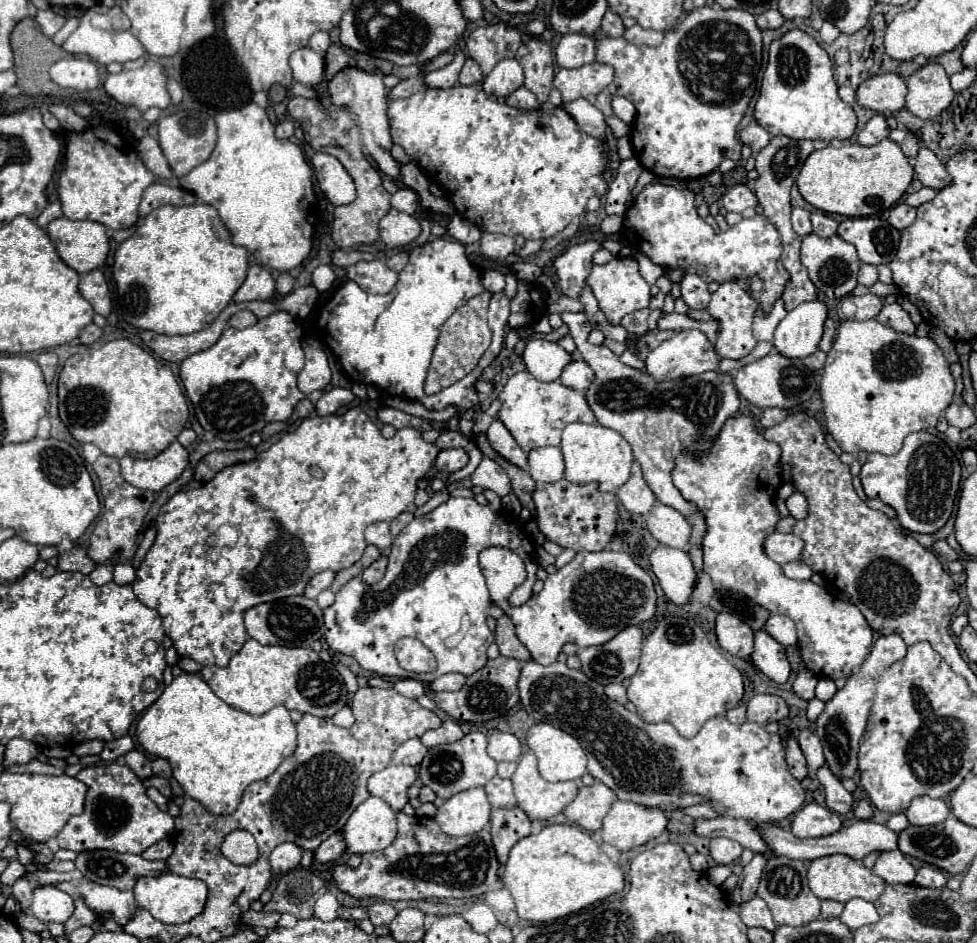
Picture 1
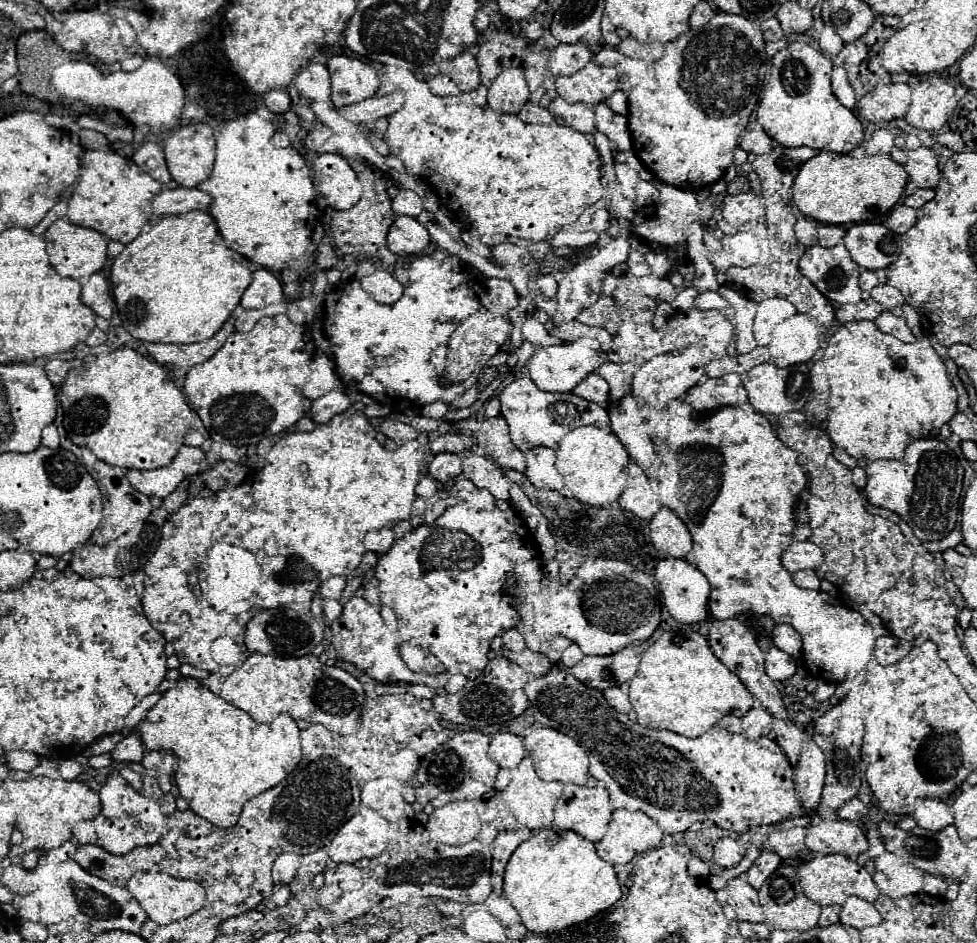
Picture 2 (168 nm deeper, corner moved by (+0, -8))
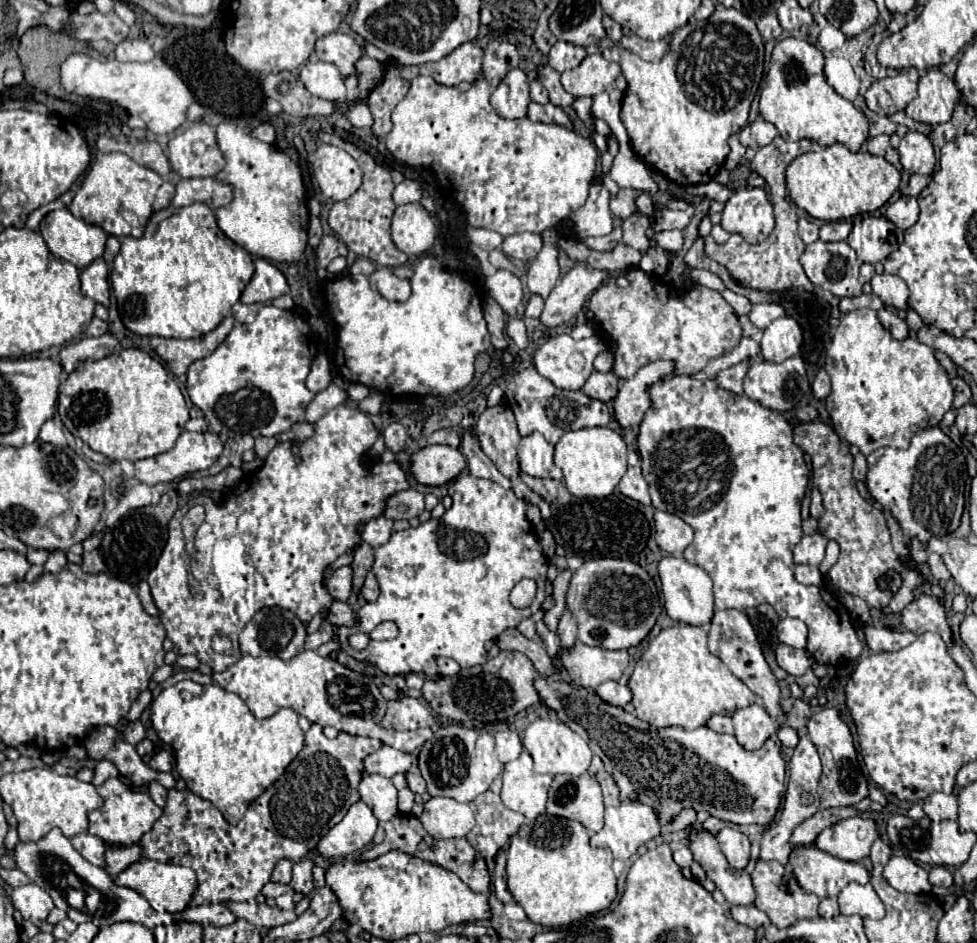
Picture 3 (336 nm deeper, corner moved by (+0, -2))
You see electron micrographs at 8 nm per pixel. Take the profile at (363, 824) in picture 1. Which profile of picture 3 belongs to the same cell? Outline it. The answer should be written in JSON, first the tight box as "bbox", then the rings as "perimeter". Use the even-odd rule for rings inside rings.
{"bbox":[317,802,377,858],"perimeter":[[[355,802],[347,816],[335,824],[317,844],[317,852],[323,858],[345,858],[349,854],[357,854],[357,850],[365,848],[373,842],[377,830],[377,818],[369,812],[365,802]]]}

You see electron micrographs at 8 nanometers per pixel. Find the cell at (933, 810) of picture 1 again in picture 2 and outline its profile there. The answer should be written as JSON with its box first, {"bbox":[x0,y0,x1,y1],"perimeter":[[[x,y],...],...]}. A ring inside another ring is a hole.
{"bbox":[913,798,953,830],"perimeter":[[[923,798],[917,802],[913,820],[917,826],[925,830],[941,830],[953,824],[953,816],[949,812],[949,804],[937,798]]]}

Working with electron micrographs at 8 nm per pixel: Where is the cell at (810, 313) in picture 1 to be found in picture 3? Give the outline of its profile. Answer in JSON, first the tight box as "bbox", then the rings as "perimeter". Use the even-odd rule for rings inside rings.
{"bbox":[759,316,801,362],"perimeter":[[[787,316],[777,318],[763,330],[763,338],[759,342],[761,356],[769,362],[783,362],[795,354],[799,354],[801,348],[801,328],[797,328],[795,320],[789,320]]]}

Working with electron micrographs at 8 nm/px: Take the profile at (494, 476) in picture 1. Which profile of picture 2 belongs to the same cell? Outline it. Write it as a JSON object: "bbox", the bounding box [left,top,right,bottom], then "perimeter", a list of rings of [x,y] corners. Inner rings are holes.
{"bbox":[469,458,511,502],"perimeter":[[[475,458],[473,460],[473,472],[469,480],[477,486],[487,490],[493,498],[507,502],[509,500],[509,490],[511,490],[511,480],[495,466],[493,460],[489,458]]]}

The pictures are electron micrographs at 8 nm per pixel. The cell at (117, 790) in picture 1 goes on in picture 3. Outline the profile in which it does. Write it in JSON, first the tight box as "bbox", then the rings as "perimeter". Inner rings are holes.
{"bbox":[89,778,163,844],"perimeter":[[[117,778],[105,780],[99,786],[99,796],[103,798],[103,806],[89,814],[89,820],[91,820],[89,834],[99,836],[101,840],[111,842],[111,844],[135,844],[135,842],[139,842],[139,838],[145,832],[149,832],[149,828],[153,828],[155,820],[159,820],[163,814],[163,810],[157,804],[153,804],[149,794],[133,792],[129,786],[125,786]]]}

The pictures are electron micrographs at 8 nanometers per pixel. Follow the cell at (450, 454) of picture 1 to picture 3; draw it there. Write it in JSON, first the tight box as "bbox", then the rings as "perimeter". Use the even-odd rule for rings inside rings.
{"bbox":[411,444,465,486],"perimeter":[[[443,444],[425,446],[411,456],[411,474],[425,486],[443,486],[457,478],[465,466],[463,454]]]}

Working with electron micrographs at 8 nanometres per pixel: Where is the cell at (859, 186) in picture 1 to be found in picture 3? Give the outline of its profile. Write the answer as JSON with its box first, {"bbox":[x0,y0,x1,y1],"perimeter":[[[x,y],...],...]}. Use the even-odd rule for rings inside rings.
{"bbox":[787,144,901,220],"perimeter":[[[833,144],[819,152],[797,156],[787,166],[787,190],[791,200],[817,220],[845,220],[863,212],[881,208],[895,190],[899,190],[901,173],[885,158],[869,152],[851,152],[843,144]]]}

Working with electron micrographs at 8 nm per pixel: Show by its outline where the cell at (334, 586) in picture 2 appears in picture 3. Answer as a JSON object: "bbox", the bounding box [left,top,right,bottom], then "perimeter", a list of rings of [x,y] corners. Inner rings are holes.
{"bbox":[327,566,353,602],"perimeter":[[[343,566],[333,572],[333,576],[327,584],[327,590],[335,600],[345,602],[351,596],[351,586],[353,586],[353,570],[351,570],[351,566]]]}

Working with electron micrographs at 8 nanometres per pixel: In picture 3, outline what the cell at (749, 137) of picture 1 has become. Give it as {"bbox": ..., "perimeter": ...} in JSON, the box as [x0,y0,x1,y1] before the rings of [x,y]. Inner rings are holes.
{"bbox":[739,116,777,150],"perimeter":[[[761,116],[755,122],[747,124],[739,134],[741,144],[749,146],[749,148],[755,148],[755,150],[761,148],[761,146],[767,146],[775,136],[777,136],[777,128],[771,122],[763,120]]]}

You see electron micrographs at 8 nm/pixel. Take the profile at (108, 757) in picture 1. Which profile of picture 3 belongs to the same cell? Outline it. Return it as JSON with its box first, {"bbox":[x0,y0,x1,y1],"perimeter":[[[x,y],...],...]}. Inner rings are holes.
{"bbox":[125,720,145,744],"perimeter":[[[135,720],[135,722],[127,722],[127,728],[125,728],[125,740],[129,744],[139,744],[141,740],[145,738],[145,726],[141,724],[141,720]]]}

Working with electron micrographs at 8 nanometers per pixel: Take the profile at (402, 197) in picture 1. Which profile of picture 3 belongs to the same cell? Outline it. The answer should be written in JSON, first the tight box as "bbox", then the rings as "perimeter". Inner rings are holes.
{"bbox":[393,178,423,206],"perimeter":[[[405,178],[399,186],[395,186],[395,192],[393,192],[393,202],[399,206],[399,204],[409,204],[409,202],[419,202],[423,196],[423,190],[421,190],[421,184],[417,180],[409,180]]]}

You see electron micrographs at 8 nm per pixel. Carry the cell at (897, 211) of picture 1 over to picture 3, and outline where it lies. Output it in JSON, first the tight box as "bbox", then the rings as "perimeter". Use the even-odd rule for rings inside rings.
{"bbox":[885,196,919,230],"perimeter":[[[901,196],[897,202],[889,204],[885,216],[893,224],[897,224],[901,230],[911,228],[917,222],[917,218],[919,218],[917,198],[913,198],[913,196]]]}

